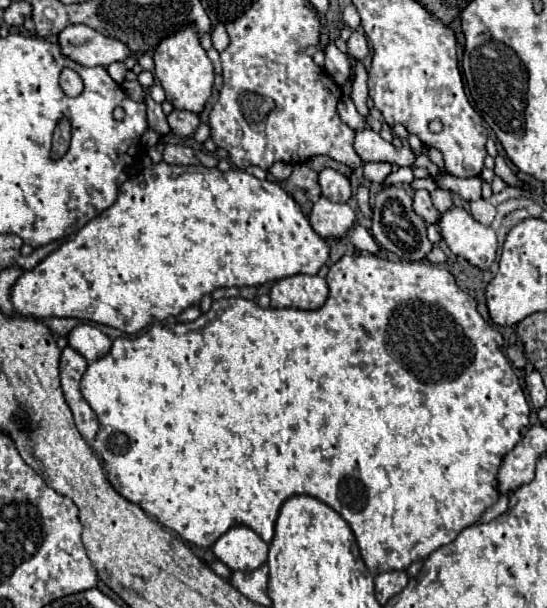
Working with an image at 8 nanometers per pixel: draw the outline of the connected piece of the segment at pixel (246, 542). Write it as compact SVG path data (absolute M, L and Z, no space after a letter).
M231 527L225 535L221 535L213 553L219 561L223 561L233 571L253 571L267 561L269 545L249 527Z

